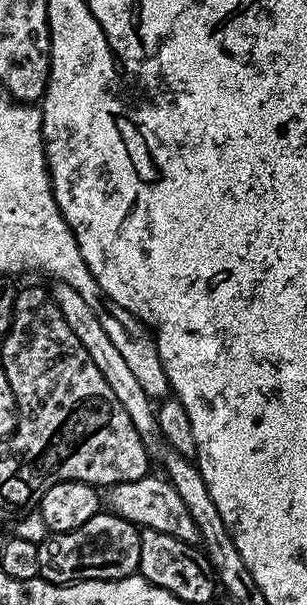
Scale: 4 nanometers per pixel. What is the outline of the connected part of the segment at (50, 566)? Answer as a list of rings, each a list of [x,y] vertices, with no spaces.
[[[99,514],[88,525],[90,536],[78,532],[50,534],[38,545],[40,577],[53,584],[73,584],[80,580],[119,580],[138,572],[140,532],[121,516]]]

